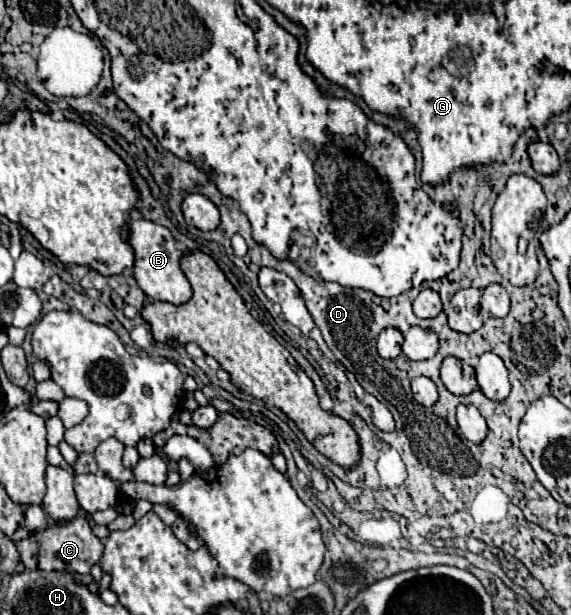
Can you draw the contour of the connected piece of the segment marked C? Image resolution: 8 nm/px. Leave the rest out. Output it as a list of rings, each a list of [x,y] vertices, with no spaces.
[[[76,517],[68,523],[54,525],[42,533],[32,533],[30,537],[18,541],[20,559],[26,569],[44,569],[44,571],[68,571],[68,573],[88,573],[94,563],[100,561],[104,553],[102,541],[92,533],[86,517]]]

